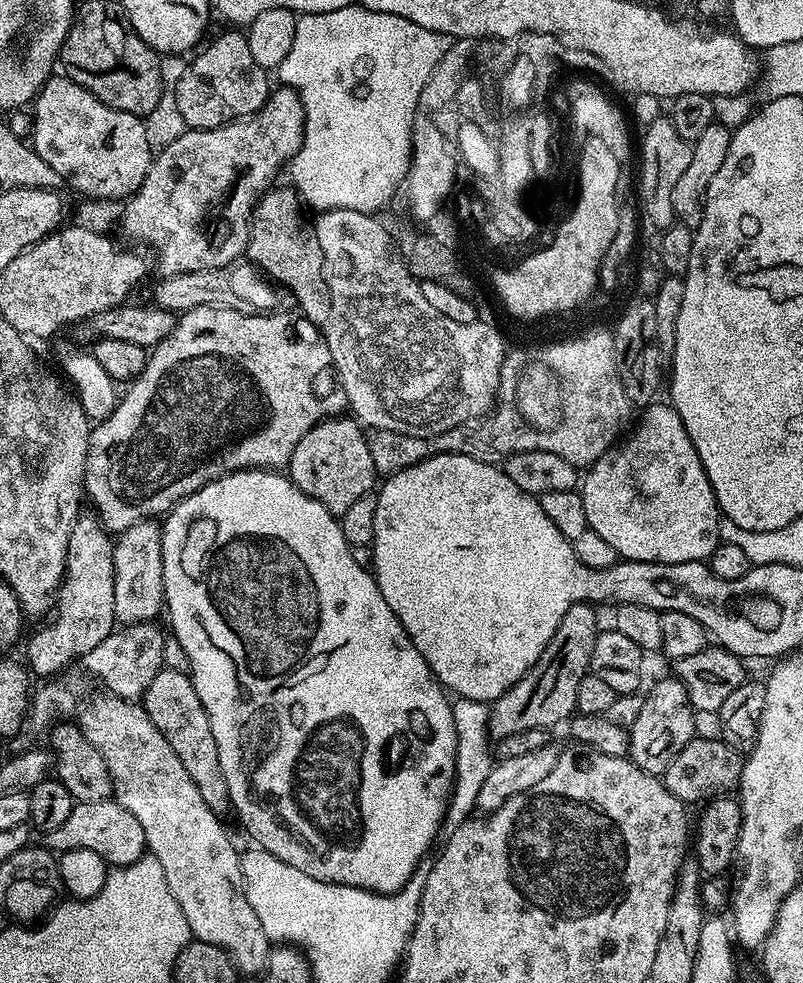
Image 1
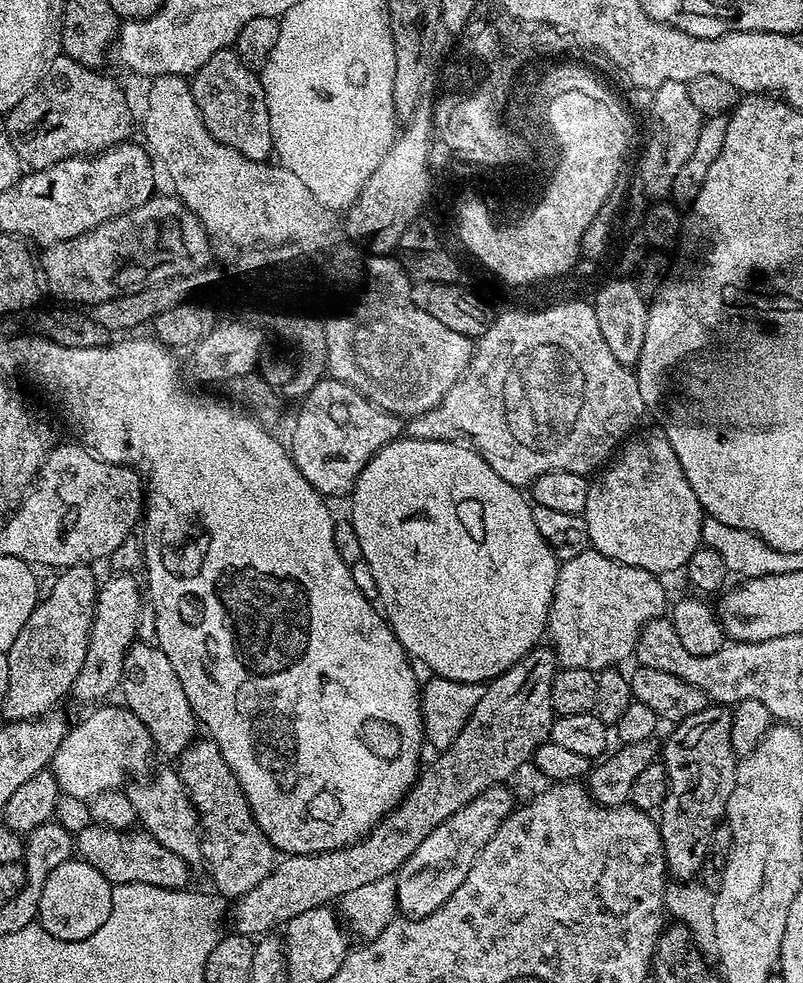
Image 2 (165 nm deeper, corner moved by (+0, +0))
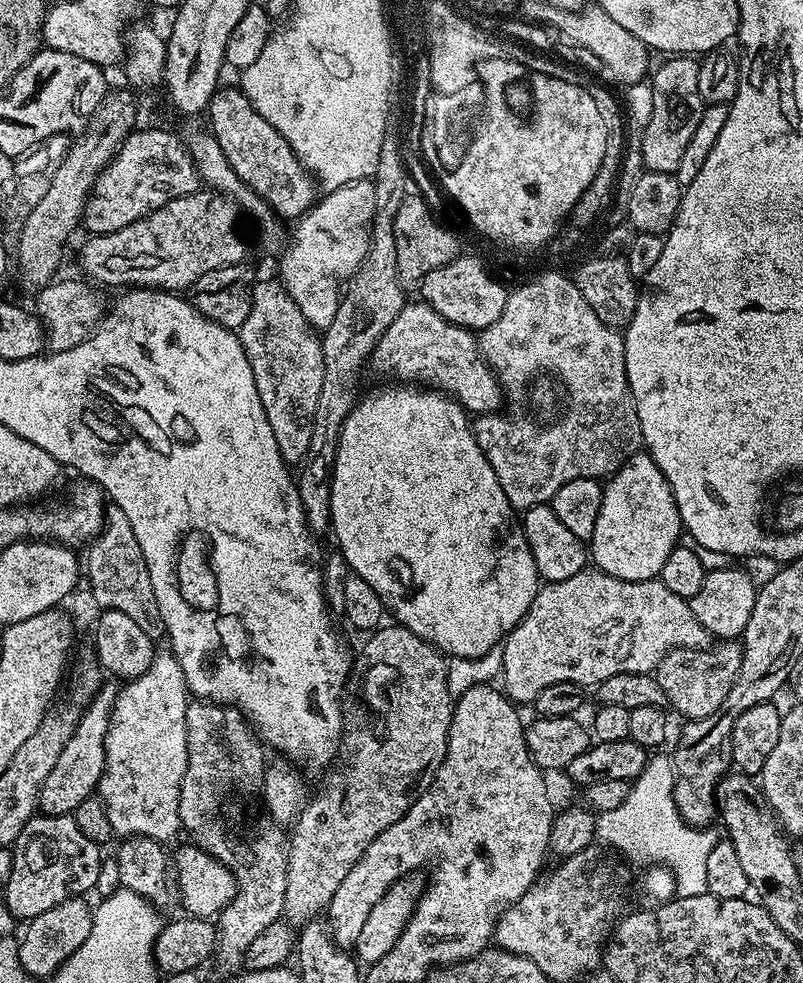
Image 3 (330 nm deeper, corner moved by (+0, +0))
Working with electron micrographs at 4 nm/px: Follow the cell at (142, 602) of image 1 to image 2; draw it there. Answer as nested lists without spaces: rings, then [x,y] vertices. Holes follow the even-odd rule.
[[[112,574],[108,581],[99,585],[96,594],[96,617],[92,619],[90,626],[90,642],[86,650],[86,659],[82,662],[82,670],[78,670],[78,678],[74,678],[71,699],[81,700],[87,706],[95,705],[97,702],[104,702],[108,695],[114,693],[120,687],[120,679],[124,673],[126,654],[131,650],[132,645],[137,643],[137,628],[140,622],[142,607],[140,607],[140,592],[142,596],[142,584],[135,580],[132,574]]]

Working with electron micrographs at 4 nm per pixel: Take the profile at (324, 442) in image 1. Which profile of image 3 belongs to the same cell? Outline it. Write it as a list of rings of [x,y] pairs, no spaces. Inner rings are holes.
[[[423,302],[405,303],[398,318],[394,318],[394,322],[390,322],[390,326],[380,335],[380,341],[376,343],[376,348],[371,354],[370,364],[380,372],[401,376],[404,379],[401,381],[404,382],[427,382],[433,389],[448,393],[459,404],[464,405],[469,413],[487,414],[501,411],[504,392],[500,389],[500,383],[492,367],[485,362],[484,355],[480,353],[477,333],[471,328],[463,328],[450,322],[442,314],[438,314],[438,310]]]

